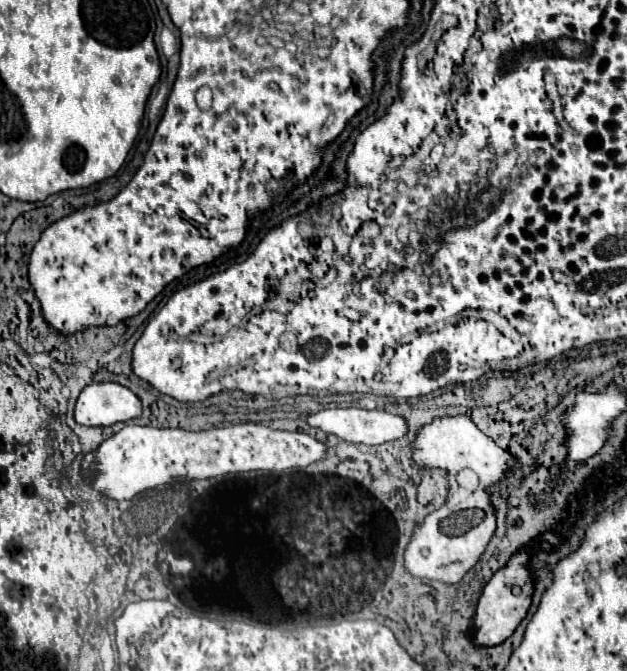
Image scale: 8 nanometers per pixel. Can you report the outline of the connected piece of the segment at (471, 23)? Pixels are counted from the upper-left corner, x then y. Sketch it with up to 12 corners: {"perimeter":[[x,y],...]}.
{"perimeter":[[476,18],[443,33],[436,54],[462,65]]}

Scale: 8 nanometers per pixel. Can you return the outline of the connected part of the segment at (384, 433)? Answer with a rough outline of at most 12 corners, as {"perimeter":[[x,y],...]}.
{"perimeter":[[357,407],[307,415],[307,425],[345,441],[401,439],[405,417]]}

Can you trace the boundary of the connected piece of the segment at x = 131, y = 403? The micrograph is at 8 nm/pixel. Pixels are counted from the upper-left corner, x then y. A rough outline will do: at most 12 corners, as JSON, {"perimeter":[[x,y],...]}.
{"perimeter":[[91,383],[75,421],[93,427],[139,415],[139,397],[119,383]]}

